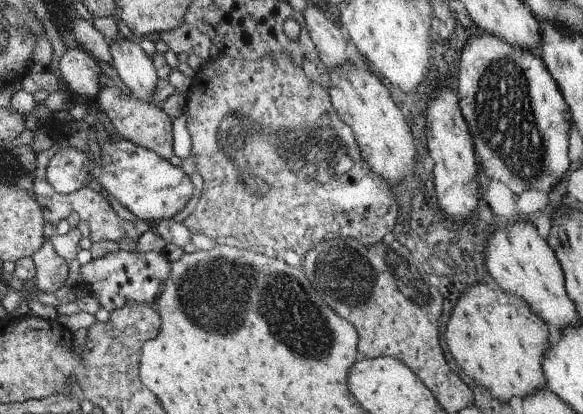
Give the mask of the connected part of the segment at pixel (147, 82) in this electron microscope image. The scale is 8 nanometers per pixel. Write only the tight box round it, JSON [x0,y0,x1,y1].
[108,38,157,102]

